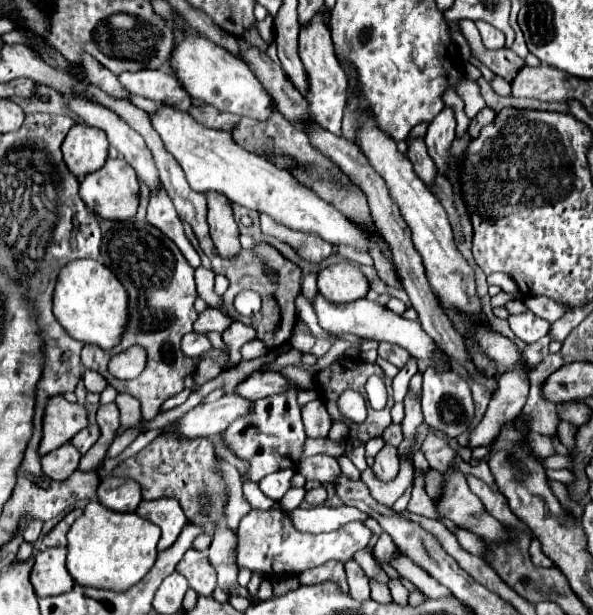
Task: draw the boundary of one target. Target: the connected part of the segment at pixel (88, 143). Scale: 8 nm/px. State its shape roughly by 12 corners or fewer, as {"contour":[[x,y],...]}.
{"contour":[[74,125],[62,143],[74,177],[100,169],[106,133]]}

